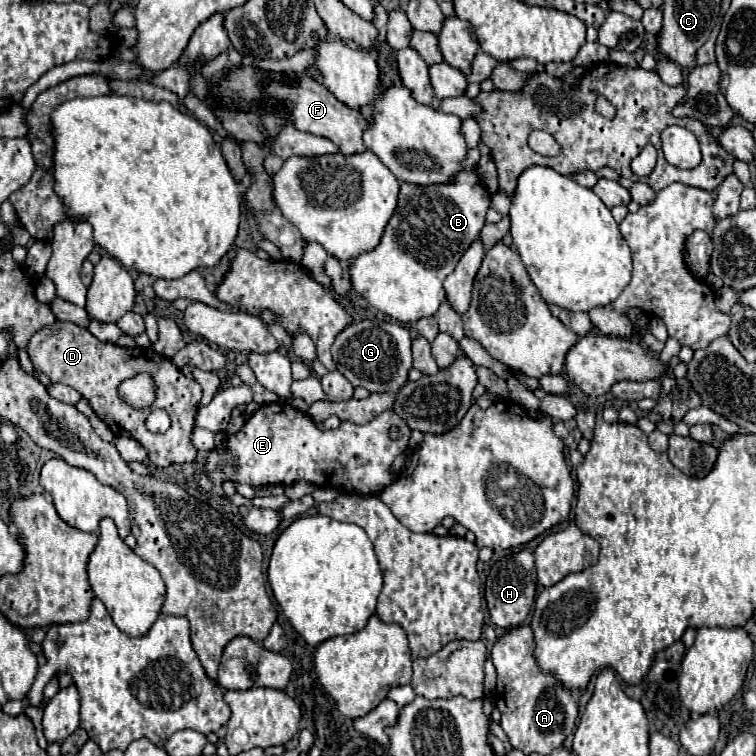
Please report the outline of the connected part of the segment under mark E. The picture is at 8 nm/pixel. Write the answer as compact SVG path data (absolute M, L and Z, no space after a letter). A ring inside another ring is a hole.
M275 402L275 404L263 404L259 406L251 418L245 420L243 428L237 434L231 434L221 450L211 450L207 460L205 460L205 472L209 480L217 486L223 486L223 482L239 482L239 484L249 484L249 486L273 486L273 484L283 484L291 486L299 480L313 482L319 488L333 488L345 494L379 494L385 486L391 484L391 462L397 454L403 454L409 442L411 430L407 424L395 414L395 412L383 412L369 424L353 424L353 422L341 422L339 428L335 430L319 430L319 426L301 410L293 408L291 404L285 402ZM397 426L401 436L393 440L389 436L391 428Z

